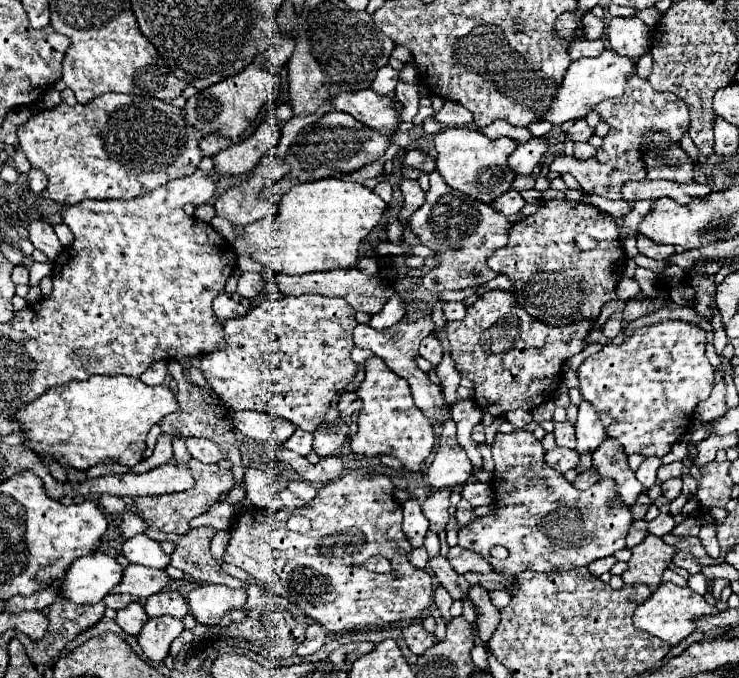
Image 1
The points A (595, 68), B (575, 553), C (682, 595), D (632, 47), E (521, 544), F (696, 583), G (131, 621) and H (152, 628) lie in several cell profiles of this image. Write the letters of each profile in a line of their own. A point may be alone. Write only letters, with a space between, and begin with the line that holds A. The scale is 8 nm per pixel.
A
B E
C
D
F
G
H

